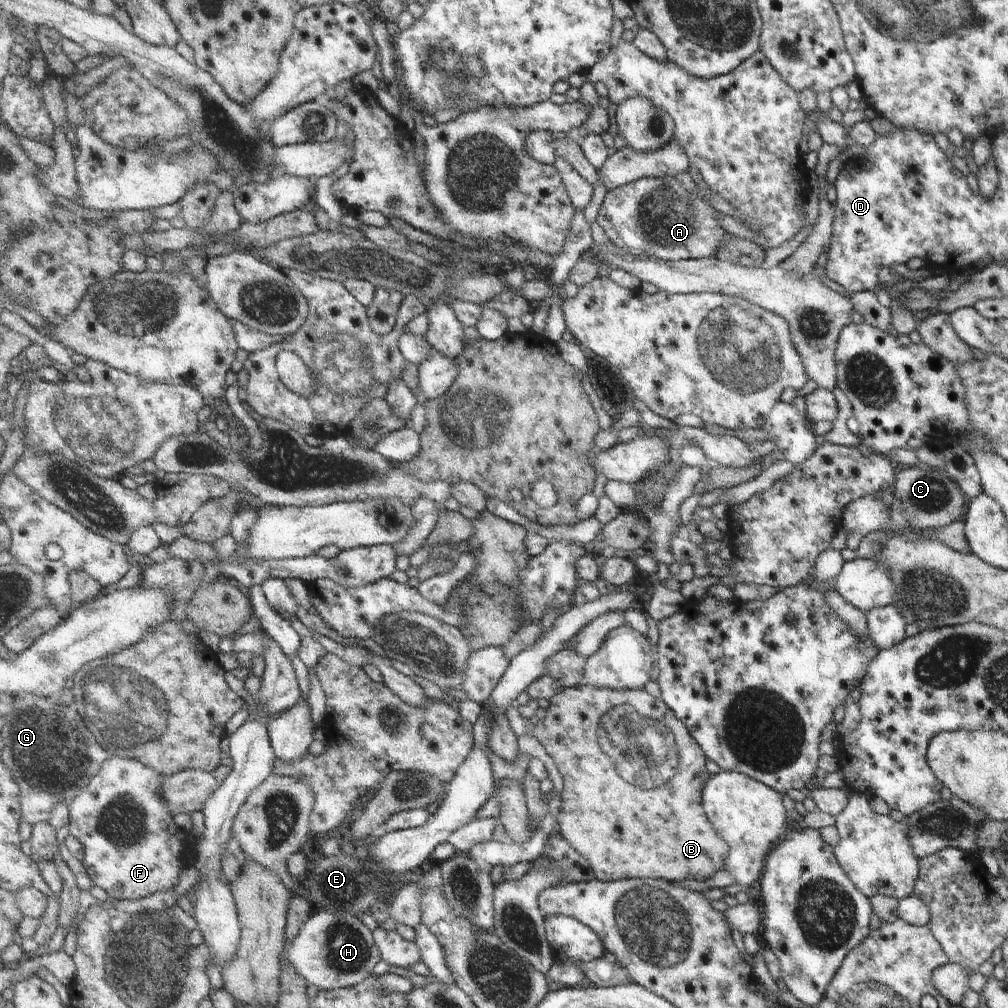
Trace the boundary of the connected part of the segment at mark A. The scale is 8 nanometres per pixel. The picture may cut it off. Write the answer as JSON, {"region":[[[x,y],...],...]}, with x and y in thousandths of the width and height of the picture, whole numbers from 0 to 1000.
{"region":[[[660,175],[657,177],[640,177],[611,188],[602,189],[592,215],[592,221],[598,226],[606,242],[610,242],[619,250],[628,253],[645,253],[669,260],[679,257],[709,255],[712,245],[717,240],[716,232],[719,231],[712,224],[710,218],[712,212],[713,210],[710,210],[693,194],[682,190],[674,177]]]}

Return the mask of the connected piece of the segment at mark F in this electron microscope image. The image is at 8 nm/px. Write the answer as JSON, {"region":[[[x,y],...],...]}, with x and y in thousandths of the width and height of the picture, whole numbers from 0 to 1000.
{"region":[[[110,751],[87,780],[66,798],[68,827],[82,837],[86,867],[91,877],[102,881],[112,893],[138,893],[174,880],[180,861],[185,861],[188,851],[192,851],[195,834],[174,817],[159,792],[159,770],[139,755]]]}

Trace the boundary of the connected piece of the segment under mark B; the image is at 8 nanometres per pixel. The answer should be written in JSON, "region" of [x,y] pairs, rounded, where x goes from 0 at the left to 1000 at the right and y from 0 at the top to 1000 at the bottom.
{"region":[[[561,682],[548,690],[542,703],[542,710],[530,720],[527,728],[543,744],[560,773],[557,820],[559,830],[587,858],[589,869],[594,874],[604,876],[621,872],[659,872],[670,875],[680,872],[699,873],[702,869],[716,862],[721,839],[707,825],[697,807],[697,778],[703,768],[699,765],[699,748],[693,738],[685,730],[682,722],[674,715],[669,705],[656,693],[649,692],[641,684],[610,686],[589,682]]]}

